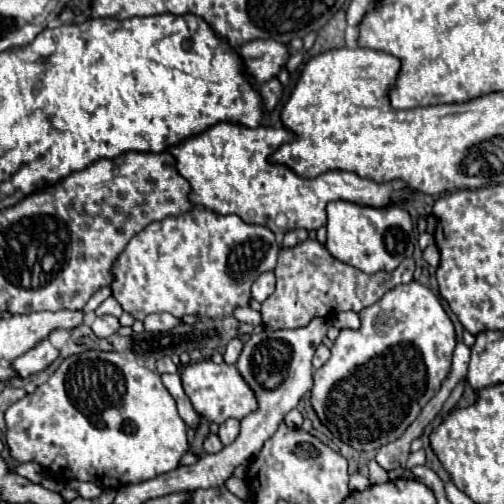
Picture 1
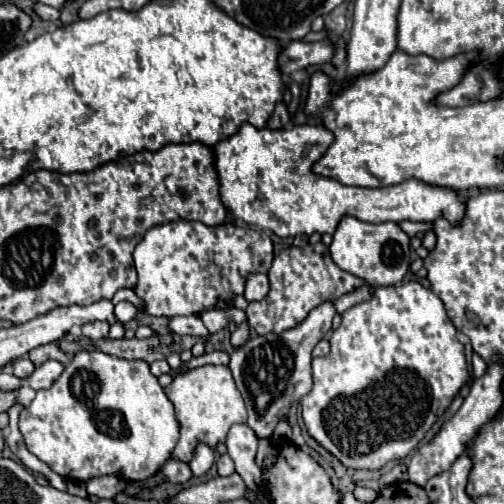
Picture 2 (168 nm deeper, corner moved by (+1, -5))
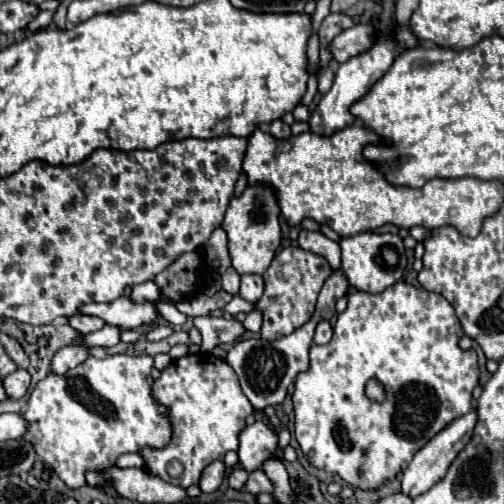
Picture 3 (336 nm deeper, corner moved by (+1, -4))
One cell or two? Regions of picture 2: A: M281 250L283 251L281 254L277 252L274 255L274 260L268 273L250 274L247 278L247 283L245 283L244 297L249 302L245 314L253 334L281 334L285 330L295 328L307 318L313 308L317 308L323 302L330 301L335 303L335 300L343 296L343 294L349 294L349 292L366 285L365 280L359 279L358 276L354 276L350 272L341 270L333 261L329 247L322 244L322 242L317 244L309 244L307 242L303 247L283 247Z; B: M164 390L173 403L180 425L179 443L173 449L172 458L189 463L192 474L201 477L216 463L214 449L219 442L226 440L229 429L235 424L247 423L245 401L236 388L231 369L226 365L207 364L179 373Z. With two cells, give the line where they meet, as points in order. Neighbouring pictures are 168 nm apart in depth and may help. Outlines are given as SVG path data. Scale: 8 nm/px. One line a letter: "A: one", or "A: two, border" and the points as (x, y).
A: two, border (268, 273), (268, 291), (261, 299), (249, 303)
B: two, border (213, 449), (206, 443), (199, 443), (194, 448), (189, 462)

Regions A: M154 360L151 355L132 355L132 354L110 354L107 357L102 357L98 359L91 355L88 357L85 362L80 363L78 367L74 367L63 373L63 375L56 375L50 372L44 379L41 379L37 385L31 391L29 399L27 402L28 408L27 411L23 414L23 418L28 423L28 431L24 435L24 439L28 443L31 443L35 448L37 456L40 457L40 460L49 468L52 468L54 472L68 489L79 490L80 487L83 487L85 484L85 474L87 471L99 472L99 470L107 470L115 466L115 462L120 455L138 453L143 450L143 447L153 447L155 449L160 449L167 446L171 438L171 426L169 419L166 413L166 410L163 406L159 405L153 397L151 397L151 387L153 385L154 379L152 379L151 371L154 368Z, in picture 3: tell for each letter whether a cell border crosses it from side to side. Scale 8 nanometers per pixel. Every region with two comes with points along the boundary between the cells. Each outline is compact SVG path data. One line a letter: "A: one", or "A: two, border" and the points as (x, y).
A: one

